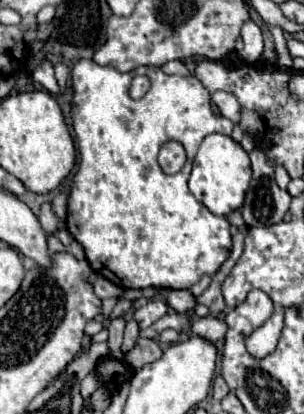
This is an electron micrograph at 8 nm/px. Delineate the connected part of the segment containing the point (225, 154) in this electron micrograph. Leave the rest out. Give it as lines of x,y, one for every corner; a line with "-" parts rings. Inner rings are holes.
210,133
200,143
200,149
192,163
192,177
188,181
188,187
192,195
206,205
214,215
230,215
232,211
240,209
244,203
246,189
252,179
252,167
248,153
236,143
232,137
222,133

